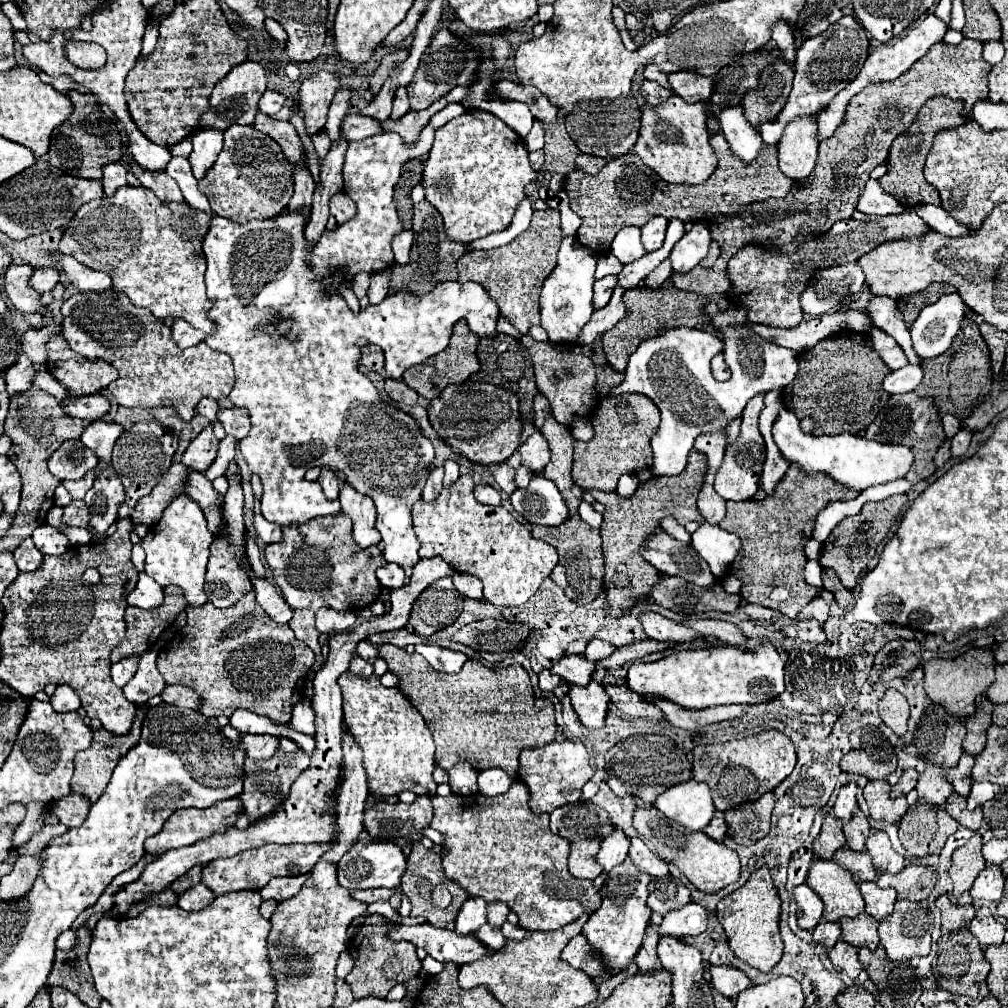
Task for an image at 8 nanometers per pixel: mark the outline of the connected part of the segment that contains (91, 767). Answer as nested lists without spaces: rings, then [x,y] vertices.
[[[139,705],[139,707],[137,707],[135,721],[133,721],[131,729],[129,729],[129,733],[125,733],[125,735],[113,735],[113,733],[109,733],[109,731],[103,729],[103,727],[97,729],[97,731],[93,731],[91,747],[85,749],[85,751],[79,751],[79,753],[75,755],[75,775],[73,775],[73,779],[71,779],[71,789],[73,789],[73,793],[83,793],[83,795],[87,795],[87,797],[91,799],[91,803],[95,803],[95,801],[103,795],[103,791],[105,791],[105,787],[107,787],[107,783],[109,783],[109,779],[111,779],[111,773],[113,773],[113,769],[117,767],[119,759],[121,759],[131,747],[135,747],[135,743],[139,741],[141,721],[143,721],[143,717],[145,717],[145,709],[147,709],[147,705]]]

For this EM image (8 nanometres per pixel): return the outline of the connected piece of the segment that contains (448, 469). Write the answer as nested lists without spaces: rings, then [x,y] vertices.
[[[445,461],[445,479],[443,479],[443,485],[449,487],[451,483],[455,483],[455,479],[459,479],[459,465],[455,461]]]

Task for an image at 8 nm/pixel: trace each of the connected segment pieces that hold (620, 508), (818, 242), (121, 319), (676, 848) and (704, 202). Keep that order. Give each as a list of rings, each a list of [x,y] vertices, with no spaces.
[[[691,449],[689,465],[681,475],[667,477],[655,475],[649,481],[643,481],[631,497],[621,497],[619,493],[603,493],[591,491],[591,495],[605,505],[601,537],[603,537],[603,555],[605,555],[605,591],[607,591],[607,605],[611,615],[623,613],[623,609],[631,607],[635,599],[643,599],[649,595],[651,587],[659,581],[659,571],[651,567],[641,555],[641,541],[647,537],[663,515],[673,515],[681,525],[689,521],[703,523],[703,515],[697,509],[697,495],[703,485],[707,473],[707,457],[695,449]]]
[[[903,211],[899,215],[887,217],[865,215],[863,219],[841,219],[839,223],[835,223],[835,227],[831,227],[831,231],[827,231],[827,235],[811,239],[811,243],[805,243],[803,247],[799,247],[799,251],[791,255],[785,255],[779,249],[747,245],[727,265],[729,279],[733,283],[729,297],[733,303],[749,307],[751,323],[793,329],[799,325],[799,321],[803,321],[799,295],[817,269],[857,261],[861,255],[875,249],[879,243],[885,243],[887,239],[917,239],[927,231],[929,225],[915,211]]]
[[[113,289],[101,293],[77,293],[63,301],[61,307],[63,317],[63,337],[69,341],[71,349],[79,355],[87,355],[87,359],[107,359],[117,371],[119,379],[107,387],[107,395],[111,401],[123,407],[159,407],[171,405],[177,409],[181,419],[191,419],[195,405],[203,397],[223,399],[233,389],[233,363],[227,353],[215,351],[205,343],[199,343],[189,349],[177,347],[171,339],[171,327],[163,323],[163,319],[153,317],[151,311],[143,307],[135,307],[127,295],[117,293]]]
[[[655,805],[637,807],[633,815],[633,827],[653,845],[661,859],[675,863],[683,871],[683,875],[703,893],[715,893],[739,879],[741,865],[739,855],[733,849],[725,847],[719,841],[713,841],[703,831],[687,831],[683,825],[667,819]]]
[[[711,135],[711,145],[717,153],[719,159],[719,167],[715,169],[715,173],[701,185],[669,185],[667,181],[663,181],[651,167],[647,167],[643,163],[643,159],[635,153],[627,153],[623,157],[615,157],[611,159],[597,175],[585,175],[583,171],[575,169],[565,177],[565,191],[571,199],[571,209],[581,217],[581,227],[577,231],[577,239],[591,247],[597,255],[607,255],[613,237],[617,235],[619,229],[623,227],[643,227],[649,219],[661,215],[665,219],[681,219],[681,221],[707,221],[711,219],[711,215],[723,213],[723,215],[731,215],[731,213],[739,213],[745,209],[745,205],[755,203],[755,201],[763,201],[769,197],[785,197],[793,185],[793,179],[789,179],[787,175],[781,173],[779,165],[777,165],[777,147],[767,147],[763,143],[763,147],[759,149],[757,159],[753,159],[751,163],[743,163],[739,157],[733,155],[733,151],[729,149],[729,143],[723,135]]]

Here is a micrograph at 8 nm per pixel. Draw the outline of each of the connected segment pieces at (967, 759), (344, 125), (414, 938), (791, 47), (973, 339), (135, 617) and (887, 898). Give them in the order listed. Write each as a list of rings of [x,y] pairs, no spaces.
[[[963,753],[961,755],[961,761],[959,761],[957,767],[945,769],[947,781],[963,797],[967,797],[969,795],[969,789],[971,789],[971,769],[973,769],[973,757],[969,753]]]
[[[345,115],[341,121],[341,133],[347,141],[361,141],[371,135],[377,135],[381,131],[381,123],[375,123],[375,119],[365,119],[363,115]]]
[[[399,925],[395,931],[389,931],[393,941],[409,941],[415,947],[423,947],[435,961],[447,963],[471,963],[491,953],[485,945],[481,945],[473,935],[459,935],[449,929],[435,929],[433,925]]]
[[[777,23],[775,25],[775,31],[773,31],[773,41],[777,43],[777,47],[785,53],[785,61],[787,63],[793,63],[795,61],[795,37],[793,37],[793,31],[785,25],[785,23]]]
[[[969,317],[963,319],[961,331],[953,339],[953,345],[949,347],[949,351],[945,351],[935,359],[921,361],[921,365],[925,369],[925,377],[917,385],[915,393],[921,397],[935,397],[941,417],[945,413],[951,413],[959,421],[967,419],[967,415],[971,415],[971,411],[975,409],[975,403],[979,403],[979,399],[983,399],[983,395],[987,393],[987,387],[991,387],[989,349],[979,333],[979,325],[973,323]]]
[[[177,585],[165,587],[165,603],[155,611],[127,607],[125,611],[127,633],[125,639],[111,651],[111,661],[115,663],[127,655],[145,653],[185,607],[187,599]]]
[[[867,881],[867,883],[859,883],[859,891],[863,893],[865,899],[865,911],[875,917],[877,921],[881,921],[883,917],[891,915],[893,905],[897,901],[897,893],[893,887],[881,889],[875,881]]]

